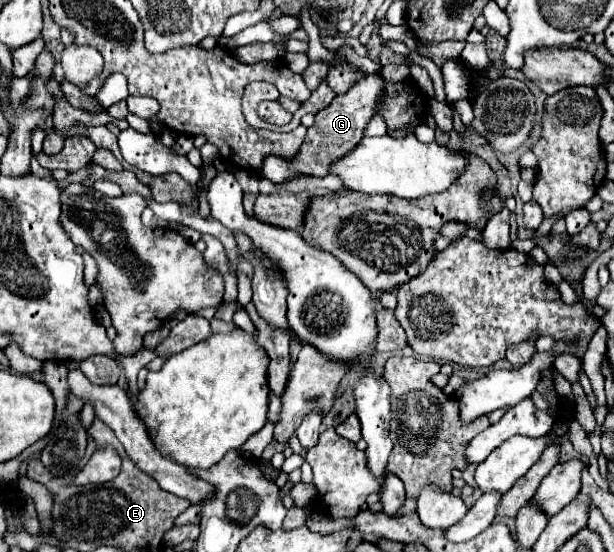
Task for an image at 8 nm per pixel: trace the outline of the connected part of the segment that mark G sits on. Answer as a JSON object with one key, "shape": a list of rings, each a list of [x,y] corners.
{"shape":[[[365,75],[363,79],[359,79],[353,89],[349,89],[343,95],[337,95],[325,111],[319,111],[315,115],[315,123],[307,129],[307,137],[305,137],[303,145],[299,147],[299,153],[291,161],[278,156],[268,156],[261,168],[261,176],[265,176],[269,181],[275,181],[275,183],[291,180],[294,178],[293,176],[299,174],[323,177],[327,173],[327,165],[331,161],[343,157],[361,141],[365,125],[375,115],[377,99],[383,93],[381,89],[383,89],[383,81],[377,75]]]}

